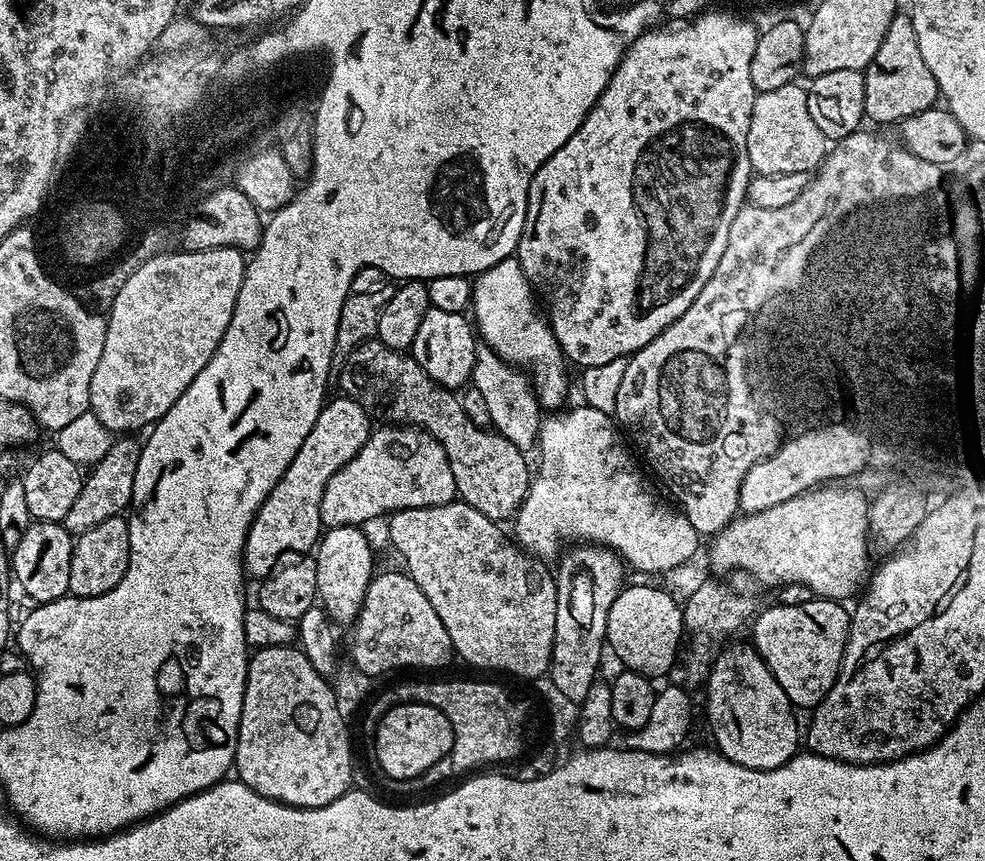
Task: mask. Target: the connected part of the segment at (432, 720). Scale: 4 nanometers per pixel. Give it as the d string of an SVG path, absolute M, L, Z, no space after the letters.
M396 704L380 717L376 728L376 760L392 780L415 781L434 762L451 753L454 734L446 714L429 704Z

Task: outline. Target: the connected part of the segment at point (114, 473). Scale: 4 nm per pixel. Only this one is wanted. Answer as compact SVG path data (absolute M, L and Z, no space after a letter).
M124 434L113 439L110 450L102 454L97 464L91 465L90 471L84 476L84 485L78 494L74 506L70 506L70 514L62 522L64 529L73 534L90 530L90 526L98 526L98 522L106 522L106 518L119 516L132 503L134 494L134 474L138 474L138 458L140 457L141 441L132 434Z

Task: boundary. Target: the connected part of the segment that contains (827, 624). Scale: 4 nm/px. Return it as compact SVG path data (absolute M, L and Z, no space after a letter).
M823 598L802 605L773 603L771 607L751 621L751 647L764 659L770 674L778 678L778 686L786 690L786 698L793 706L811 710L823 702L840 673L848 641L849 609L844 609L843 603Z

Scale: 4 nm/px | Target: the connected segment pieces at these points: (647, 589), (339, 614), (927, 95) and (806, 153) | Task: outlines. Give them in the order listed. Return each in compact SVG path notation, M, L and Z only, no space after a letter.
M629 583L620 591L618 598L614 598L614 606L610 606L610 618L606 622L607 647L621 660L623 667L630 672L641 672L643 676L657 678L671 673L672 664L676 661L676 653L680 650L684 635L684 613L681 605L676 604L674 598L659 586L651 588L648 584Z
M355 524L327 529L321 535L314 552L318 570L316 595L324 611L328 613L328 619L337 625L348 626L355 621L374 577L372 544L364 531L363 527Z
M897 14L893 18L878 52L863 73L866 86L864 115L876 124L895 125L903 122L906 118L933 107L940 96L940 87L936 84L934 74L930 74L930 66L926 66L922 50L918 50L914 22L908 14Z
M793 82L786 86L778 86L778 90L770 90L757 95L754 102L754 114L750 118L750 134L748 135L748 157L752 163L753 173L761 176L778 176L794 174L795 171L811 173L819 169L830 149L829 137L818 126L812 117L812 105L807 91L799 88L799 83Z

